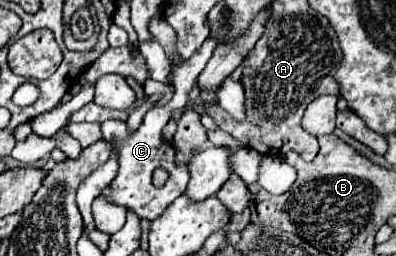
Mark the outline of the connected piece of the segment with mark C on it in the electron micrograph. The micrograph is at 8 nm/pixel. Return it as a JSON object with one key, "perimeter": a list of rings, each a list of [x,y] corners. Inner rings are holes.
{"perimeter":[[[206,39],[204,45],[202,45],[202,49],[198,49],[198,53],[196,53],[194,59],[188,59],[184,65],[174,67],[174,97],[172,97],[164,107],[160,107],[160,109],[150,109],[150,111],[144,115],[144,119],[142,119],[142,123],[140,123],[140,127],[138,127],[136,131],[130,131],[128,125],[126,125],[124,121],[118,121],[118,119],[108,119],[108,121],[104,121],[104,123],[100,125],[102,137],[104,137],[106,141],[110,141],[112,151],[116,153],[118,165],[120,165],[116,179],[102,191],[102,195],[108,197],[110,201],[118,203],[118,205],[124,205],[124,207],[128,207],[128,209],[134,209],[136,215],[142,217],[142,219],[150,219],[150,221],[152,221],[152,219],[160,217],[160,215],[164,213],[164,209],[166,209],[174,199],[178,199],[178,197],[186,191],[190,173],[188,173],[186,167],[174,165],[174,149],[172,149],[170,143],[162,141],[160,133],[162,133],[164,125],[170,121],[172,113],[174,113],[178,107],[186,107],[188,95],[190,95],[190,91],[192,91],[192,85],[194,85],[198,73],[204,69],[206,61],[210,59],[210,53],[214,51],[214,47],[216,47],[214,39]],[[156,167],[162,167],[162,169],[166,169],[166,171],[170,173],[166,185],[160,187],[160,189],[156,189],[156,187],[152,185],[152,171],[154,171]]]}

